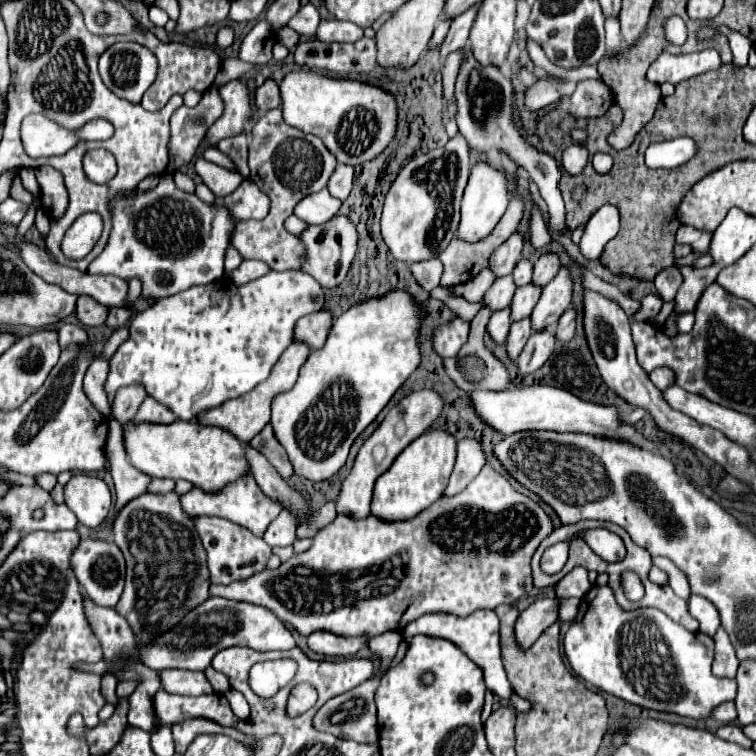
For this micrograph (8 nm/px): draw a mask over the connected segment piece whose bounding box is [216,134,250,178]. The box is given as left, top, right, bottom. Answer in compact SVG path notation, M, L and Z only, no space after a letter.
M246 134L225 138L221 140L216 147L222 154L226 154L226 156L234 162L236 170L238 170L244 178L248 178L250 170L248 170L248 162L246 162L246 160L248 160L248 136L246 136Z

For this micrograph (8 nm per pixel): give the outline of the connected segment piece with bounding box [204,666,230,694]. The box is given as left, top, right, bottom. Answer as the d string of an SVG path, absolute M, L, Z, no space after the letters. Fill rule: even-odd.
M212 666L206 668L204 673L216 693L223 694L230 688L227 677L224 674L214 670Z

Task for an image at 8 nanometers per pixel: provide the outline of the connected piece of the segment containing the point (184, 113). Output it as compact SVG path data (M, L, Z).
M208 88L202 94L202 100L194 106L180 106L172 118L170 118L170 128L172 128L172 138L170 138L170 166L180 168L182 164L188 164L194 154L198 144L202 142L208 126L212 126L220 114L222 114L222 100L218 96L216 88Z

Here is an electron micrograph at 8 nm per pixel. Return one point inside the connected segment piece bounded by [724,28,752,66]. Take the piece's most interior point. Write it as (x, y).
(740, 45)

